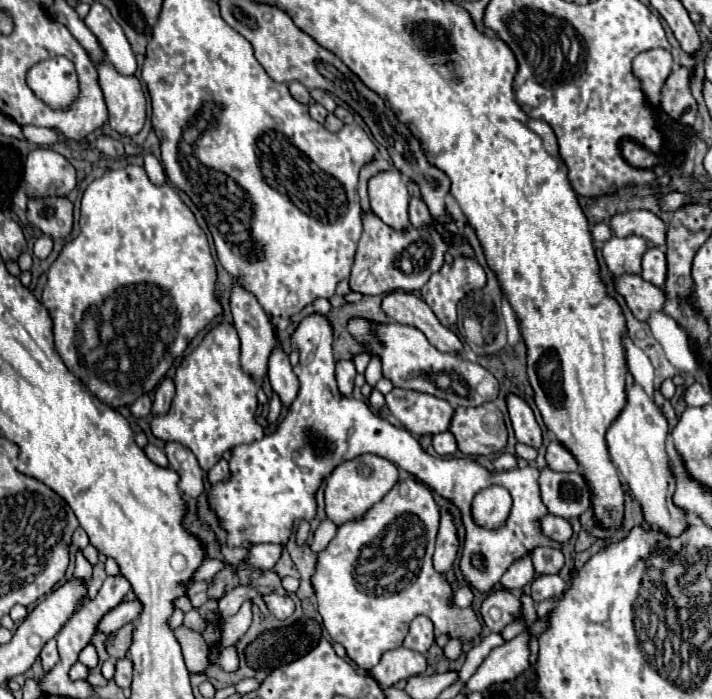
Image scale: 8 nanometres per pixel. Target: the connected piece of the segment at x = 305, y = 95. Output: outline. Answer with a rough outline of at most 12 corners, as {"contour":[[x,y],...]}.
{"contour":[[298,81],[288,85],[298,103],[310,101],[308,89]]}

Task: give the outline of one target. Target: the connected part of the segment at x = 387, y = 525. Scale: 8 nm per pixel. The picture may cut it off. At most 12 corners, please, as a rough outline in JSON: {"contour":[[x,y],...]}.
{"contour":[[398,481],[340,525],[310,579],[360,669],[428,615],[478,637],[432,569],[440,511]]}

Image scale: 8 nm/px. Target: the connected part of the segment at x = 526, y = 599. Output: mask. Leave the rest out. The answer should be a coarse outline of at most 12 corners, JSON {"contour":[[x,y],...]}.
{"contour":[[522,595],[524,621],[536,621],[536,607],[530,595]]}

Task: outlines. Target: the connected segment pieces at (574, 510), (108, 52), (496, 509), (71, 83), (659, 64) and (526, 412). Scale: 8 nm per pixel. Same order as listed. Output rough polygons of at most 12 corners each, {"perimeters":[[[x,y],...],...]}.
{"perimeters":[[[544,467],[538,483],[552,515],[580,517],[592,505],[578,471]],[[94,3],[86,27],[120,75],[136,73],[136,57],[120,25]],[[492,485],[472,501],[472,519],[500,529],[512,509],[510,493]],[[62,55],[32,65],[26,85],[56,111],[80,93]],[[666,49],[644,51],[632,73],[652,105],[660,103],[660,85],[670,71]],[[510,393],[506,407],[518,443],[538,449],[542,431],[530,405]]]}

